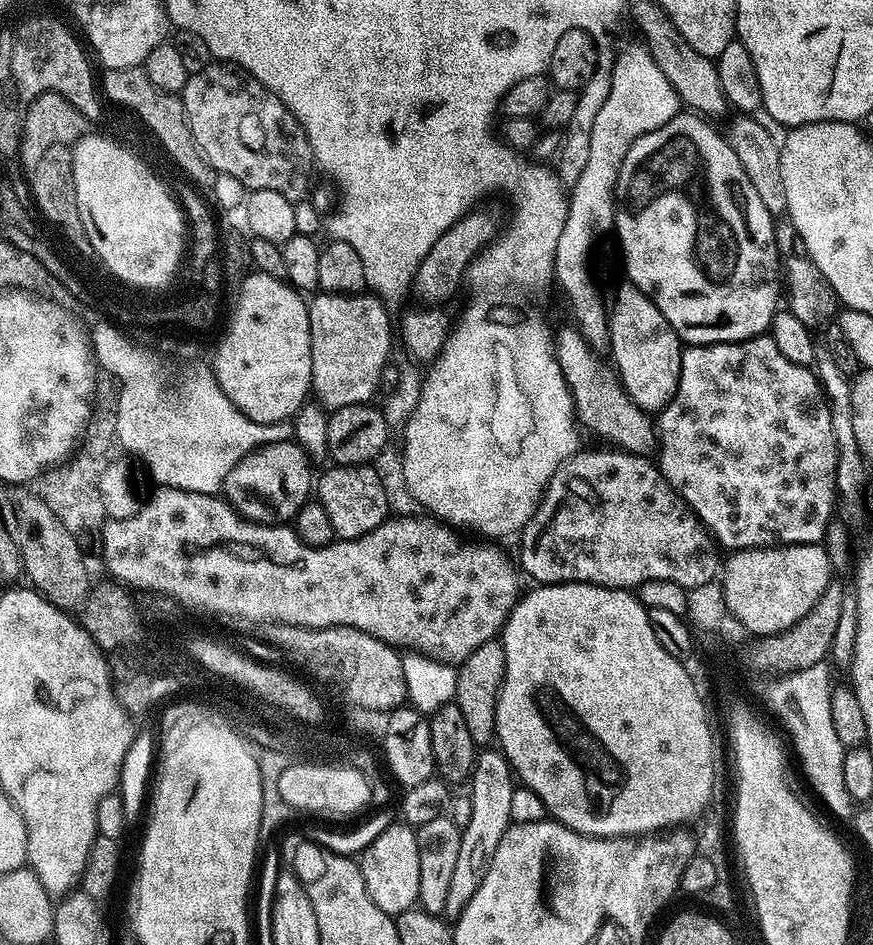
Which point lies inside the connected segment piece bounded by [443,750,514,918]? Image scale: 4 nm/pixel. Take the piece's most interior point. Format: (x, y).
(492, 779)

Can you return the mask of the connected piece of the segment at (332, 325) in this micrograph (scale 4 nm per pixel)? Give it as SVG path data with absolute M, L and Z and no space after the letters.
M317 293L309 301L308 317L310 318L310 332L311 332L311 376L312 376L312 392L315 399L321 404L321 407L327 411L333 412L340 407L348 405L358 405L369 403L372 396L379 391L381 374L383 368L389 363L392 354L392 318L387 314L385 306L380 299L373 294L345 294L345 293Z

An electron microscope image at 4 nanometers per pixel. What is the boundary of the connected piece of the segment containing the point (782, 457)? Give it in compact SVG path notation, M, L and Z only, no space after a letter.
M761 334L751 336L749 340L736 340L733 344L693 344L685 347L680 353L680 381L678 382L678 390L674 394L674 398L665 408L658 414L658 467L670 482L670 486L678 495L683 496L684 500L692 508L692 512L699 517L700 521L708 527L708 531L712 533L716 542L721 549L739 550L742 548L774 548L785 544L820 544L824 539L824 531L827 524L834 519L832 507L837 507L838 497L836 494L836 444L834 438L834 429L831 425L830 410L828 409L828 398L821 387L817 374L811 367L803 368L794 362L790 362L790 358L786 358L778 350L778 346L774 346L774 338L770 334Z

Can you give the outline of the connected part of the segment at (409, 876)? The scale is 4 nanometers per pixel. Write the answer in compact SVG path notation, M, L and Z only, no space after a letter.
M393 822L389 828L382 830L370 846L366 846L359 853L358 863L362 870L362 882L366 882L366 894L374 898L374 906L382 910L387 916L395 918L399 912L405 912L418 904L418 838L416 828L407 822Z

